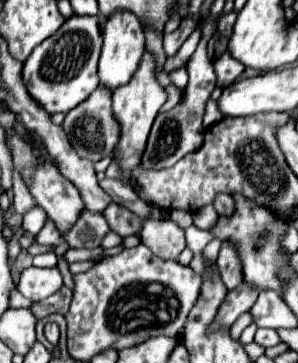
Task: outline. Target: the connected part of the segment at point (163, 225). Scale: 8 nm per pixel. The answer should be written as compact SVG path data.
M151 220L143 226L141 242L149 246L155 256L177 260L179 254L185 250L185 232L171 220Z

